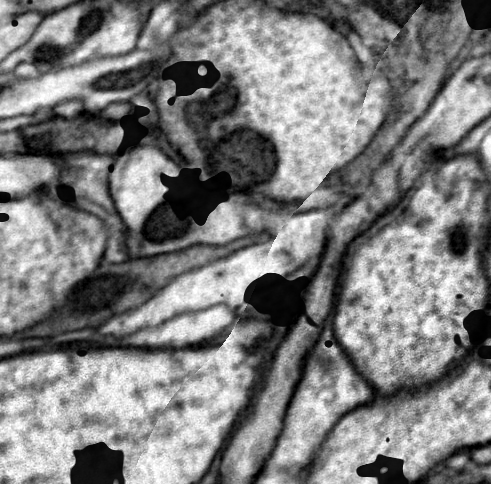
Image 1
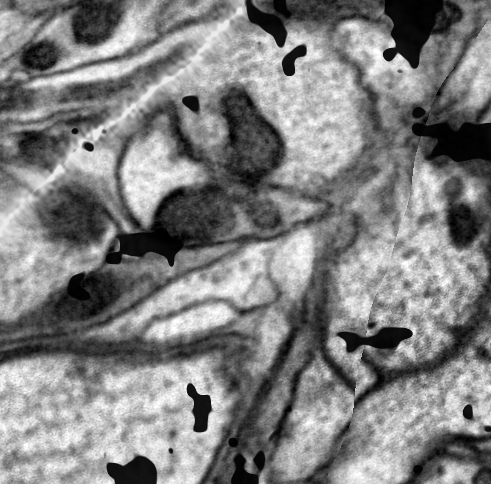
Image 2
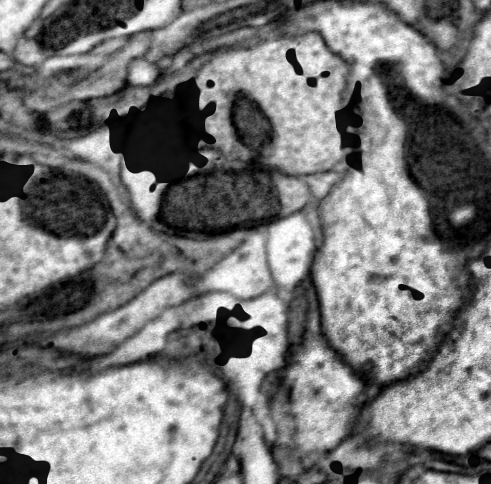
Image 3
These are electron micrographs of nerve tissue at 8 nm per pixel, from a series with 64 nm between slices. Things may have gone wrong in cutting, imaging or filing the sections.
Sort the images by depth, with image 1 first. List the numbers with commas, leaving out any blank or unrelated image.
1, 2, 3

